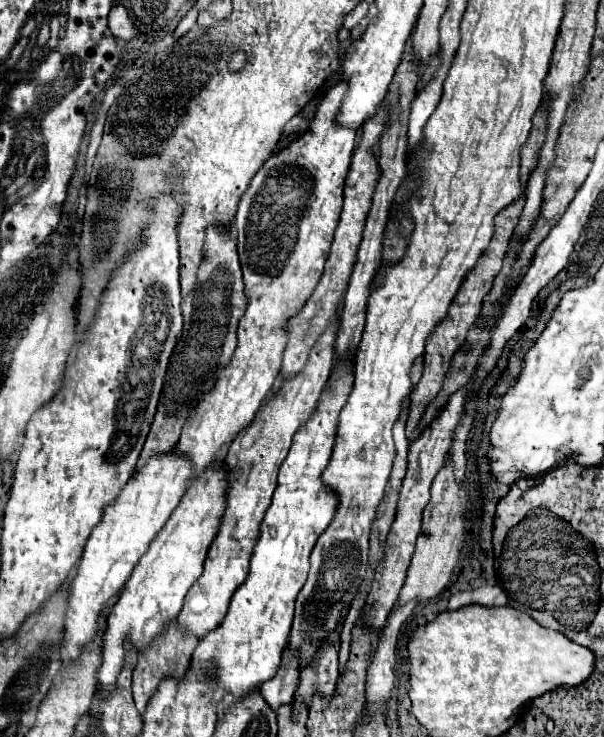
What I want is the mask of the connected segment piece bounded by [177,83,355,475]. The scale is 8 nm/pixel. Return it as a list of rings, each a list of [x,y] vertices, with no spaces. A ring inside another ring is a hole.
[[[343,83],[331,87],[321,99],[321,103],[317,105],[315,119],[311,121],[309,129],[303,135],[299,135],[293,143],[289,143],[285,149],[273,153],[265,161],[265,165],[255,173],[247,191],[239,199],[237,215],[235,215],[237,251],[241,259],[245,291],[249,291],[249,305],[247,305],[245,315],[239,321],[237,347],[229,365],[217,375],[215,387],[191,409],[189,419],[181,431],[177,451],[189,457],[189,461],[193,463],[195,475],[211,467],[213,461],[221,457],[227,445],[235,439],[235,435],[253,421],[257,409],[261,407],[261,403],[267,399],[273,385],[277,383],[283,351],[287,345],[287,333],[289,333],[287,323],[291,317],[295,317],[301,311],[301,307],[307,303],[307,299],[311,297],[313,289],[317,287],[321,279],[323,265],[327,261],[329,247],[335,235],[337,219],[341,215],[343,185],[345,185],[345,177],[351,165],[351,155],[353,155],[353,145],[355,145],[355,131],[349,131],[335,123],[335,115],[337,115],[337,109],[341,107],[343,95],[345,95]]]

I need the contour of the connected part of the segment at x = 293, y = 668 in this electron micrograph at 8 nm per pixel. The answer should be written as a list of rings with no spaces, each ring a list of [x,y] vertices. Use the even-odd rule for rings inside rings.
[[[285,649],[281,655],[281,665],[275,673],[273,679],[265,681],[261,685],[261,693],[265,697],[265,701],[277,711],[277,707],[291,703],[297,691],[297,679],[299,679],[299,671],[297,671],[297,651]]]

